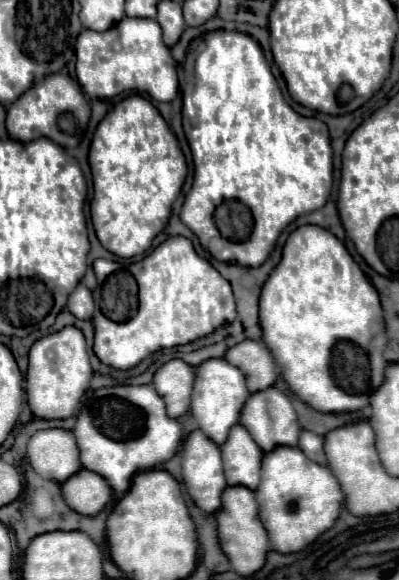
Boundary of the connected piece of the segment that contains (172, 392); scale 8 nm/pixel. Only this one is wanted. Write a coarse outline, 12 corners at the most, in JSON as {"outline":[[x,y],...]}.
{"outline":[[171,359],[153,375],[167,415],[189,409],[193,369]]}

